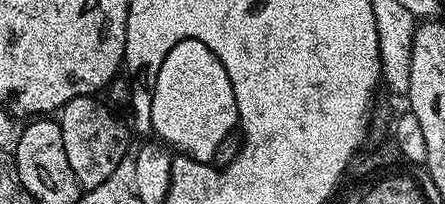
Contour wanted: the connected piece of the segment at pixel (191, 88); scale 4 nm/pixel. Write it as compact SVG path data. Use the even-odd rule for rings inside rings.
M191 36L176 38L176 43L172 46L168 46L167 52L160 57L160 66L153 72L153 74L151 74L149 82L142 84L140 87L143 91L151 92L150 122L153 135L156 134L158 137L162 138L166 142L164 144L167 147L178 149L176 151L187 158L196 159L199 162L211 163L214 152L218 150L221 146L222 140L226 138L226 132L230 132L232 125L237 123L238 106L240 104L240 98L235 94L234 87L232 86L232 74L226 67L224 67L224 58L221 54L216 54L216 49L213 46L208 46L208 42L204 38L194 38Z

